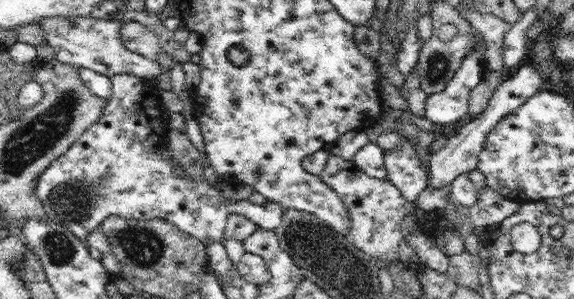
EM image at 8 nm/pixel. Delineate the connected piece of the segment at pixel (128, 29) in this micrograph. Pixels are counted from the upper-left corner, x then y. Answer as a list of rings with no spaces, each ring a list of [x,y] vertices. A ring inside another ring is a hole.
[[[124,22],[120,30],[120,41],[134,53],[141,54],[144,58],[156,60],[160,52],[158,36],[138,22]]]

